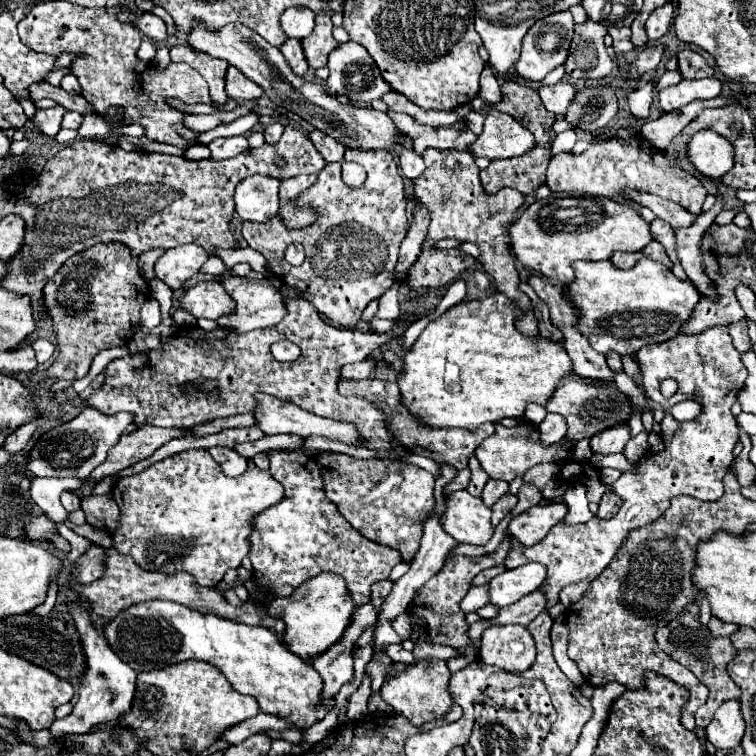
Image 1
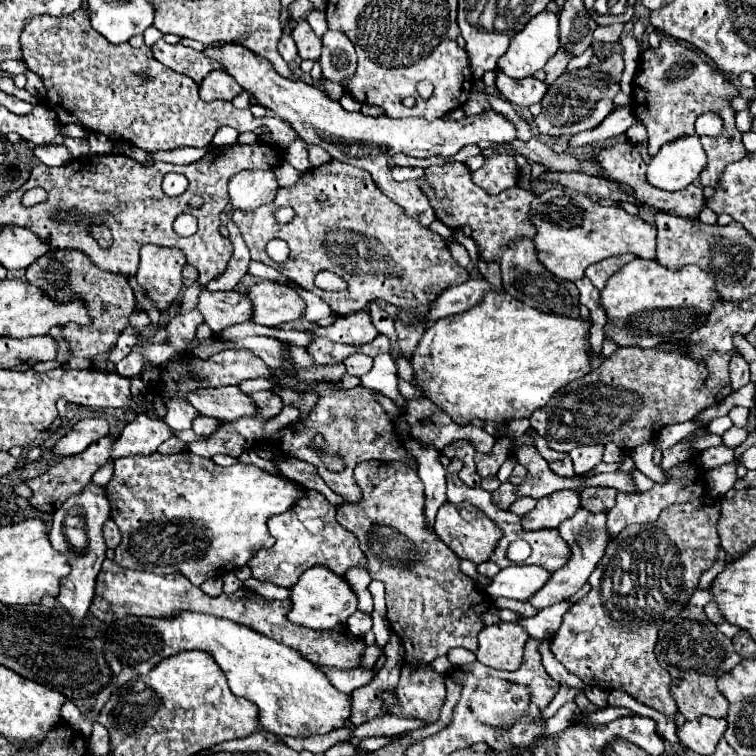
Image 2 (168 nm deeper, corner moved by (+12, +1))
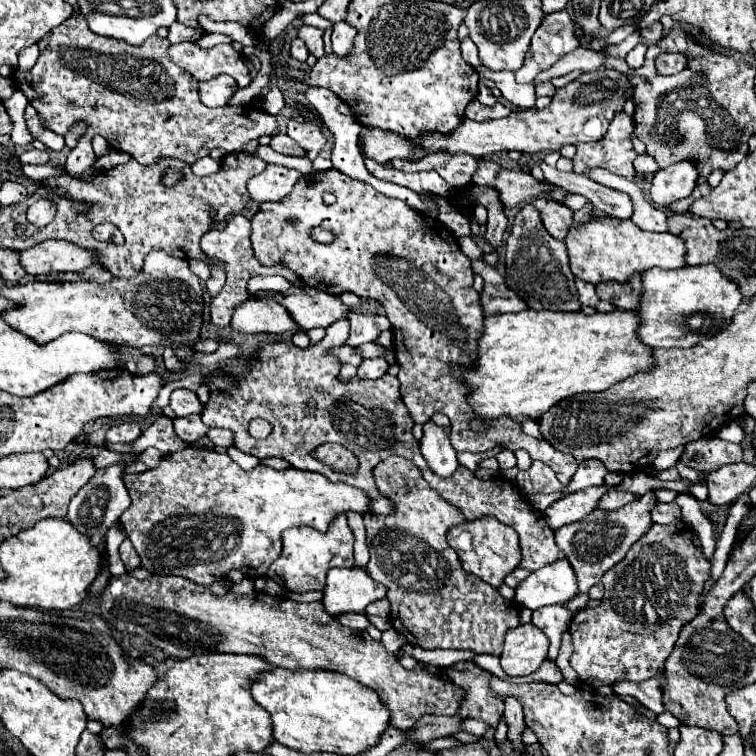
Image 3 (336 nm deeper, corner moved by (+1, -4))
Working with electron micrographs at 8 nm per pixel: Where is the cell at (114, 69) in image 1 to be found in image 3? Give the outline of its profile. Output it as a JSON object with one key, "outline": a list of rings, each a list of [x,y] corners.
{"outline":[[[77,13],[63,21],[63,25],[57,25],[47,33],[39,43],[39,59],[31,73],[15,73],[17,87],[27,95],[29,105],[37,109],[37,113],[43,117],[43,121],[55,131],[65,135],[73,125],[85,123],[87,129],[79,137],[77,147],[67,157],[67,173],[81,175],[83,171],[91,171],[97,157],[91,149],[91,139],[97,135],[103,135],[109,141],[111,149],[127,151],[133,155],[135,161],[139,161],[145,167],[157,165],[161,157],[177,157],[185,163],[195,163],[201,157],[207,157],[213,149],[221,147],[229,153],[243,151],[243,147],[259,139],[261,135],[273,135],[279,129],[277,117],[269,113],[259,113],[251,107],[219,107],[209,109],[201,103],[199,91],[197,91],[197,79],[191,77],[185,69],[179,69],[169,57],[167,57],[167,39],[149,37],[143,45],[131,47],[125,41],[115,41],[111,37],[101,37],[93,33],[87,25],[87,19]]]}

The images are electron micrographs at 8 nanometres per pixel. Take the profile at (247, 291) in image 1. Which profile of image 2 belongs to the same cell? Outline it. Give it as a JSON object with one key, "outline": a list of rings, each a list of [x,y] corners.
{"outline":[[[260,282],[250,288],[248,296],[254,304],[252,320],[256,324],[276,328],[284,322],[304,318],[306,302],[290,286],[278,282]]]}

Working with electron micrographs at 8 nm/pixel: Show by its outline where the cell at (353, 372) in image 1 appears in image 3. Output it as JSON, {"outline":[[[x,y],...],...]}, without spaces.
{"outline":[[[365,359],[359,365],[359,379],[379,379],[387,373],[389,363],[385,359]]]}

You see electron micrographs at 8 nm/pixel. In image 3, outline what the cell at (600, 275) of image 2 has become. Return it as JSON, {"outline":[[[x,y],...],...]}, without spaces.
{"outline":[[[633,275],[629,283],[617,283],[617,281],[605,281],[597,285],[597,295],[601,301],[613,303],[617,309],[635,309],[641,293],[641,279],[639,275]]]}

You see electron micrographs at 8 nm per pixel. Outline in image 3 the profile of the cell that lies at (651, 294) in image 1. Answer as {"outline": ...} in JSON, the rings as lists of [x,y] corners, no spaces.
{"outline":[[[715,265],[681,267],[675,271],[653,267],[641,275],[641,281],[643,289],[637,307],[641,323],[637,335],[653,349],[693,347],[703,339],[721,333],[731,323],[731,317],[743,299],[737,285],[725,279]]]}

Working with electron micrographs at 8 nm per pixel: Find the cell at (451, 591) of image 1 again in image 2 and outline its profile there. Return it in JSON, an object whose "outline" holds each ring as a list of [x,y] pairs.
{"outline":[[[362,462],[354,470],[356,482],[362,488],[362,502],[358,504],[342,504],[338,508],[336,520],[356,534],[360,548],[368,560],[368,574],[386,584],[386,606],[388,606],[388,626],[394,634],[400,636],[406,656],[404,670],[400,676],[400,684],[396,694],[384,694],[384,702],[390,712],[402,718],[420,718],[426,722],[436,722],[440,716],[440,708],[446,698],[446,686],[442,674],[436,674],[426,668],[438,656],[444,656],[450,648],[462,646],[470,652],[478,648],[478,632],[484,628],[482,612],[488,612],[492,606],[492,598],[486,596],[484,590],[474,586],[458,564],[458,558],[452,550],[448,550],[438,536],[428,528],[424,520],[424,484],[414,470],[406,468],[402,462]]]}

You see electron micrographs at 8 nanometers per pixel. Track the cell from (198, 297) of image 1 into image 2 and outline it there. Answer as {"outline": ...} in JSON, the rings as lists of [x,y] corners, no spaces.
{"outline":[[[206,288],[200,294],[198,310],[204,316],[204,322],[210,328],[228,328],[234,324],[242,324],[252,320],[252,302],[246,294],[230,290],[230,292],[208,292]]]}

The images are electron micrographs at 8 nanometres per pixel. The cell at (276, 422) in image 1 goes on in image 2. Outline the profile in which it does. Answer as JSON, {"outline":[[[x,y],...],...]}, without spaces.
{"outline":[[[238,386],[200,388],[188,396],[188,402],[202,416],[220,420],[238,420],[244,416],[254,416],[258,412],[254,402],[244,392],[240,392]]]}

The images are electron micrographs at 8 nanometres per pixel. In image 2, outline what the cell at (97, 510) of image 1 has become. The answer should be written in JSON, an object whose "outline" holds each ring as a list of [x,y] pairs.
{"outline":[[[108,520],[108,522],[104,524],[104,538],[106,538],[108,548],[112,548],[112,550],[114,550],[114,548],[120,544],[120,540],[122,540],[118,526],[116,526],[112,520]]]}

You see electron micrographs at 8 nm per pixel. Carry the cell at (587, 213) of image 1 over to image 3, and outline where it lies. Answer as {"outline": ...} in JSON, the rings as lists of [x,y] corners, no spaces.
{"outline":[[[609,215],[591,219],[579,227],[571,225],[565,245],[573,275],[593,285],[603,281],[629,281],[635,271],[643,273],[651,267],[677,269],[685,265],[685,243],[679,237],[671,233],[643,231],[631,219],[615,219]]]}

